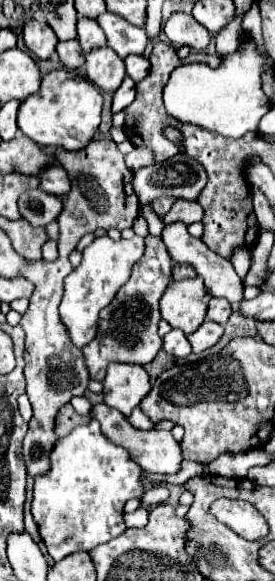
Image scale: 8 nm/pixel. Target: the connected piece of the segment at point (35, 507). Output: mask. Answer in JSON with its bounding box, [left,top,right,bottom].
[32,419,142,561]

